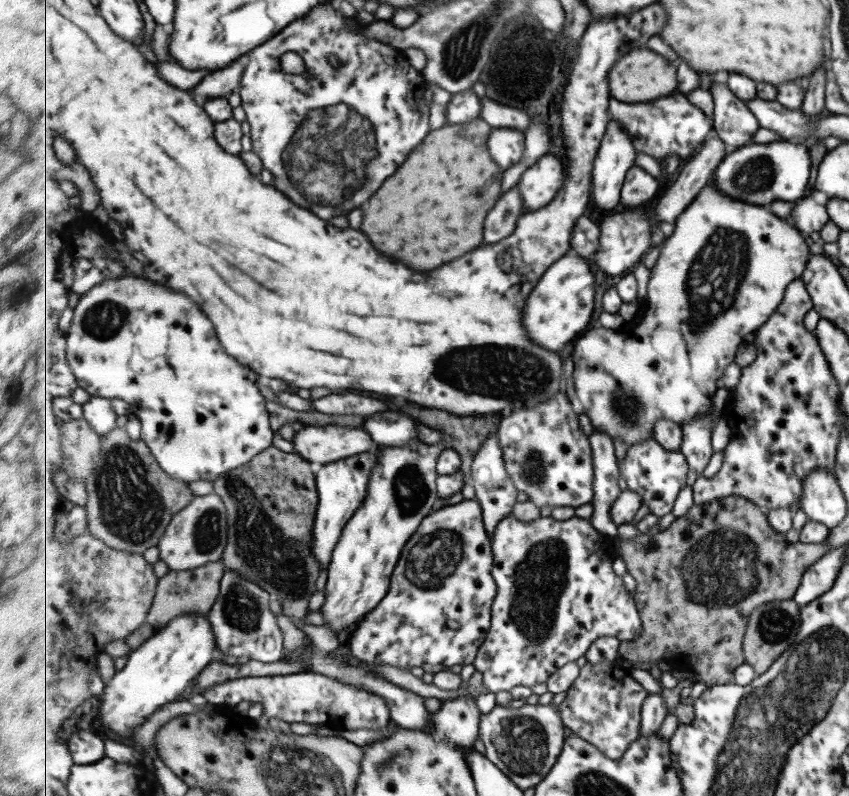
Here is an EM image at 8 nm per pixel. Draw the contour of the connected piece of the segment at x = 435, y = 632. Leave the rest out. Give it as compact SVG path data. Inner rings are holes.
M476 498L465 499L454 505L447 504L439 510L431 513L427 518L423 519L422 525L419 526L417 532L411 537L411 540L403 549L402 557L399 559L398 565L395 567L394 574L391 579L390 592L380 602L380 605L371 610L363 617L362 621L358 622L356 629L349 636L350 653L353 657L359 659L362 664L369 665L391 665L395 668L403 670L411 670L416 667L423 668L425 673L431 675L438 674L442 671L448 671L451 666L462 665L467 666L474 664L478 657L478 651L482 648L483 642L486 641L487 635L490 632L493 618L493 605L495 597L498 596L498 586L494 579L494 549L492 546L492 538L487 532L486 523L484 522L484 514L482 503Z

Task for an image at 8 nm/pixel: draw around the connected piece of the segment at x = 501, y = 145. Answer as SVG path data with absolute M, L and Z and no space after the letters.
M494 128L488 147L499 167L504 170L515 167L526 153L526 133L514 128Z

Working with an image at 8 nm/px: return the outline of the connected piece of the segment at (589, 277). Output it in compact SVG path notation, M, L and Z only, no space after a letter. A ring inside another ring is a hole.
M579 254L560 258L542 276L527 300L523 322L531 340L555 352L571 340L578 340L593 320L595 296L595 276L588 259Z

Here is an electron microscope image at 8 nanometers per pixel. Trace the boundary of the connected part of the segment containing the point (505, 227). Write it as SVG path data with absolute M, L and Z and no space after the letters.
M519 184L511 188L501 200L495 210L491 210L485 226L485 244L495 244L509 238L516 232L518 220L528 213L523 206L523 196L519 194Z

